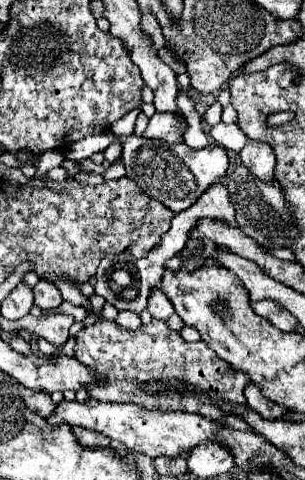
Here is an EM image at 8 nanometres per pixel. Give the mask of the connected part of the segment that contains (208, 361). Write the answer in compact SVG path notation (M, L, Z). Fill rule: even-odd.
M152 319L150 325L142 325L138 331L126 331L126 329L118 327L116 323L98 321L96 325L84 327L84 331L78 333L74 353L80 363L98 371L102 377L104 387L94 387L88 391L98 401L138 403L138 405L150 407L150 409L182 409L182 411L190 411L190 413L204 413L204 417L224 417L224 413L218 413L218 409L214 409L212 405L206 405L206 397L202 397L202 393L210 393L212 397L222 397L224 401L230 401L230 403L240 403L240 405L246 403L244 387L250 383L250 377L242 377L242 373L230 373L230 369L226 369L226 365L222 365L222 361L218 361L216 353L212 353L204 341L186 343L180 337L180 333L168 329L166 321ZM180 379L190 381L190 385L194 385L194 389L202 391L202 393L198 393L198 397L194 397L194 393L186 393L186 397L178 397L178 401L174 401L174 405L170 405L170 401L166 401L166 397L162 397L162 401L154 401L152 397L146 397L146 393L142 393L142 389L138 389L138 385L146 383L146 381L180 381Z

